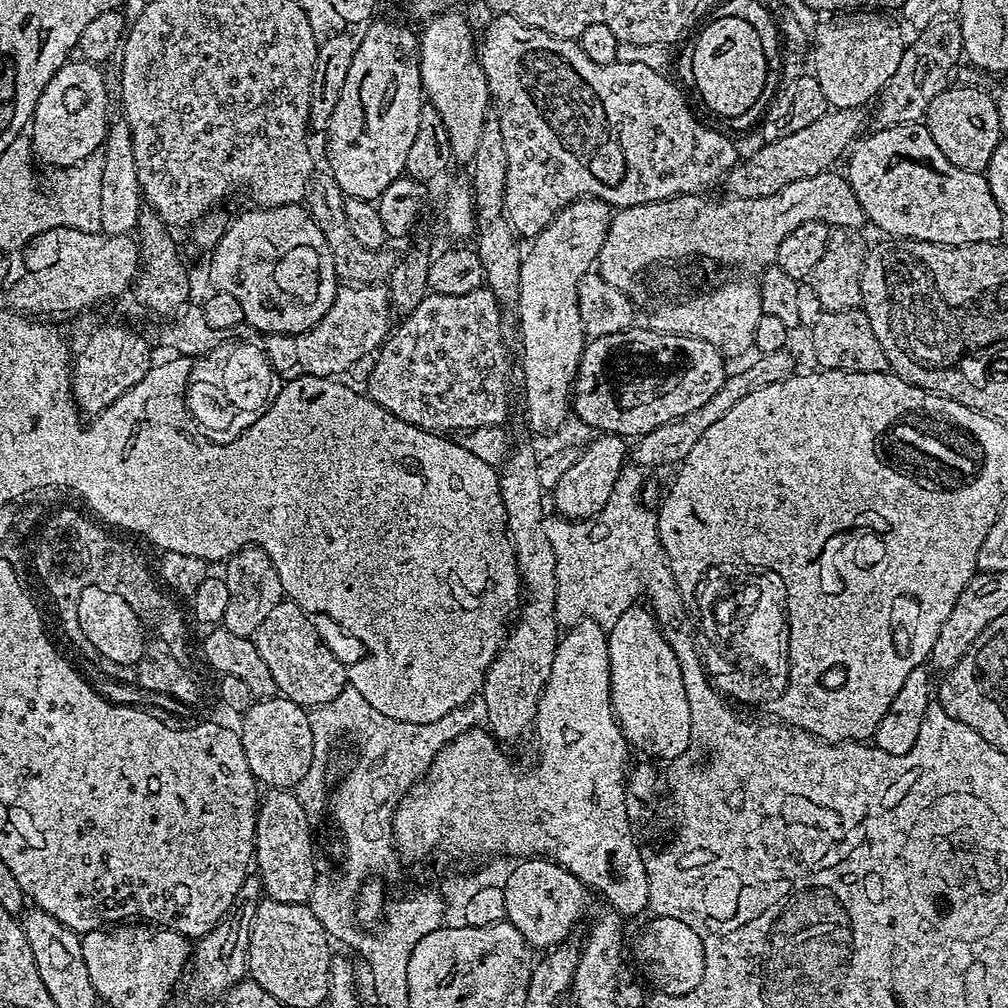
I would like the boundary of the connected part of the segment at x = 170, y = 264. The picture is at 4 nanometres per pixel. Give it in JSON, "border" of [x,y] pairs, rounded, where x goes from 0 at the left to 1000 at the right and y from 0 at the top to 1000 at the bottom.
{"border":[[[148,206],[140,207],[135,239],[141,269],[136,271],[136,278],[129,288],[129,294],[137,303],[166,315],[176,313],[189,299],[190,290],[187,270],[168,231],[168,225],[157,216],[155,210]]]}

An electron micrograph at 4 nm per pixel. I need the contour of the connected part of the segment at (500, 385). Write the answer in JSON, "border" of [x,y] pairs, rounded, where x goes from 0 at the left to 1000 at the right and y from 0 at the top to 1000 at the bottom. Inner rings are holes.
{"border":[[[483,284],[471,286],[466,292],[431,290],[422,294],[413,307],[398,316],[398,321],[396,318],[388,326],[385,336],[372,350],[364,392],[399,419],[424,429],[459,431],[476,423],[497,424],[504,413],[504,368],[508,365],[500,342],[499,315],[492,293]]]}

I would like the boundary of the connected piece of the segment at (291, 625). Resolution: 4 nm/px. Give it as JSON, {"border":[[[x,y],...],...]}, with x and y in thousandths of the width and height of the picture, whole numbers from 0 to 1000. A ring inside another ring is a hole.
{"border":[[[283,593],[276,601],[272,601],[272,605],[268,605],[252,632],[256,649],[260,649],[268,669],[272,669],[275,688],[288,696],[300,699],[304,704],[335,692],[335,688],[339,688],[345,679],[343,659],[325,644],[324,637],[317,632],[310,615],[307,608]]]}

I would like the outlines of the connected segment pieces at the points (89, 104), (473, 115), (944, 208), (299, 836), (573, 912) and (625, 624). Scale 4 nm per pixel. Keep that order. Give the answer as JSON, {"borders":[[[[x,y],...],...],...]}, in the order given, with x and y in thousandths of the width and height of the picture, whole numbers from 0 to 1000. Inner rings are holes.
{"borders":[[[[82,58],[68,59],[46,81],[46,89],[42,89],[42,97],[38,97],[38,105],[32,114],[30,124],[30,138],[32,141],[32,154],[41,164],[53,163],[59,169],[66,169],[72,163],[78,163],[80,159],[86,159],[87,155],[96,150],[104,142],[109,131],[107,123],[107,87],[103,84],[103,75],[98,66]]],[[[445,10],[430,15],[426,20],[429,21],[422,26],[421,33],[418,31],[415,36],[417,86],[424,102],[438,116],[438,125],[442,125],[446,137],[449,160],[464,165],[478,138],[479,123],[486,114],[482,73],[474,59],[468,27],[459,11]]],[[[916,122],[887,124],[866,130],[865,133],[858,134],[844,148],[839,170],[840,181],[847,188],[862,223],[870,222],[875,229],[881,230],[877,232],[885,236],[928,242],[988,240],[995,235],[992,233],[996,230],[998,216],[994,208],[990,208],[986,192],[982,192],[979,174],[950,169],[950,165],[946,165],[946,161],[942,161],[942,157],[931,149],[927,137],[923,137],[923,129]]],[[[270,784],[254,803],[254,848],[252,861],[265,892],[285,897],[305,897],[315,875],[313,849],[310,846],[308,811],[300,804],[293,785]]],[[[520,851],[513,857],[516,858],[498,873],[503,916],[508,917],[529,941],[540,942],[561,936],[564,932],[563,921],[569,920],[583,901],[584,881],[551,853]]],[[[629,601],[609,617],[603,629],[603,656],[605,657],[605,692],[607,703],[619,732],[628,743],[640,746],[648,755],[672,754],[678,746],[687,741],[687,721],[685,720],[685,699],[681,697],[681,684],[677,681],[677,663],[669,645],[655,628],[651,613],[642,602]]]]}

